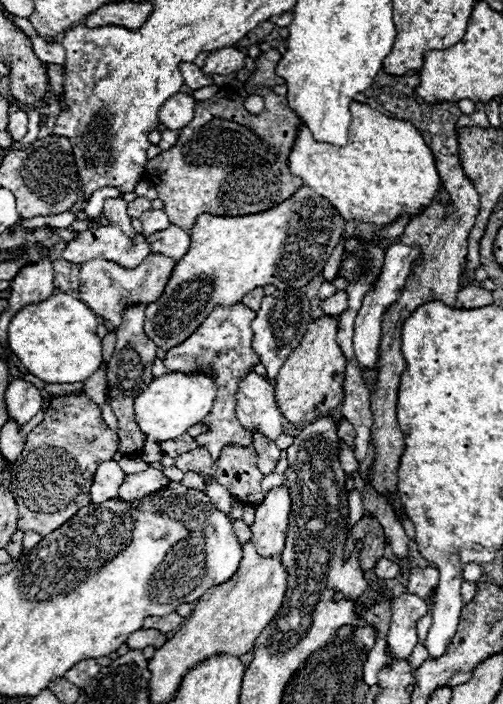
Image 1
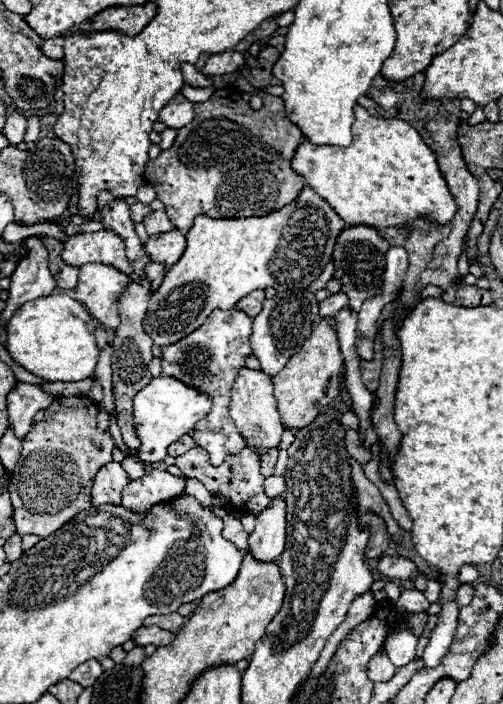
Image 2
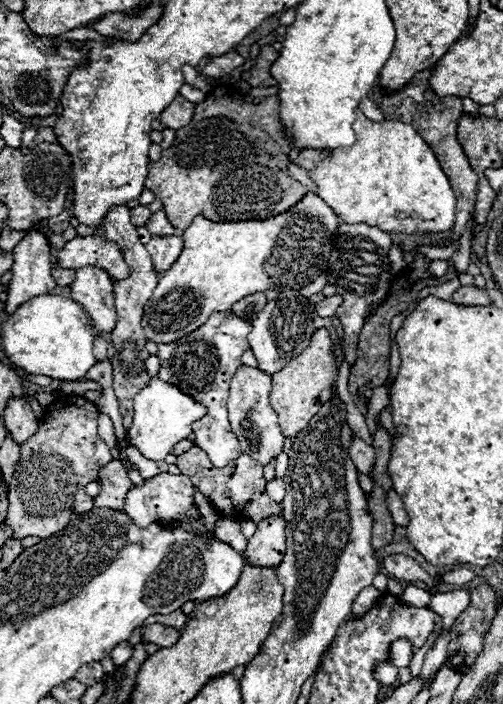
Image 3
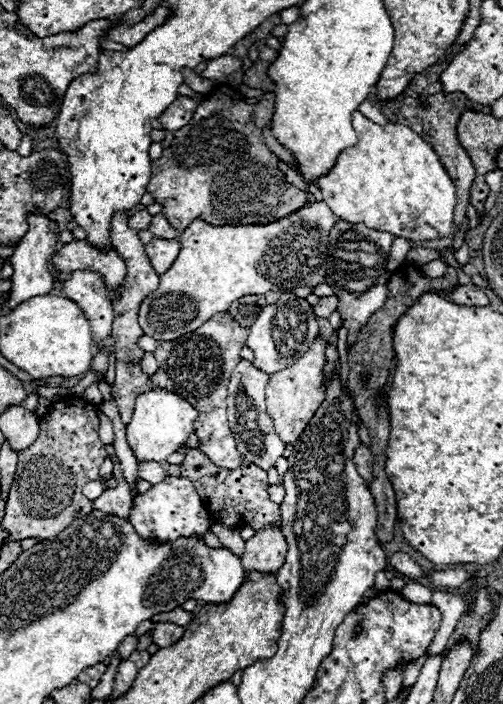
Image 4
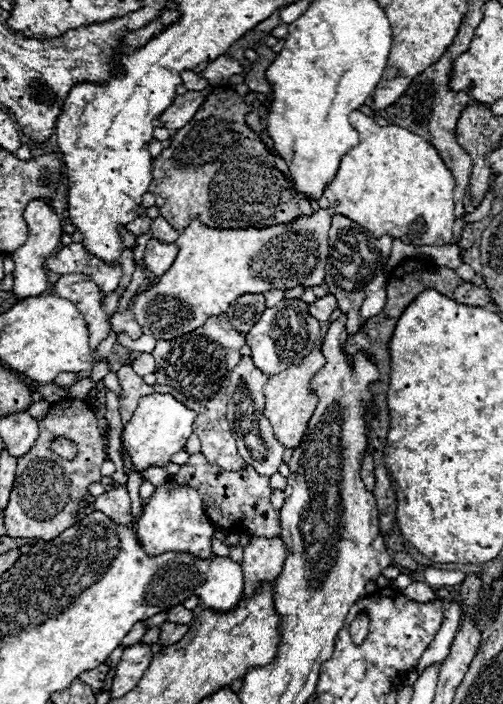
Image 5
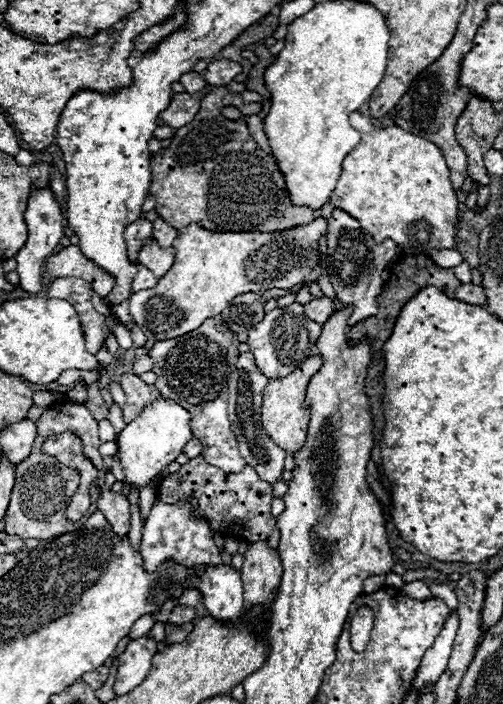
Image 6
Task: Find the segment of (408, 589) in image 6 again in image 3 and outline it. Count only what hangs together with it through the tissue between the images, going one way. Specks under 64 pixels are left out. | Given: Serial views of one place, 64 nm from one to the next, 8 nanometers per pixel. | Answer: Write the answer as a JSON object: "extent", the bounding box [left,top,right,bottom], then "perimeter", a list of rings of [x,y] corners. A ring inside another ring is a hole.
{"extent":[400,586,430,608],"perimeter":[[[408,586],[404,588],[400,600],[406,604],[406,606],[414,606],[414,608],[426,608],[430,604],[430,594],[422,588],[416,588],[416,586]]]}

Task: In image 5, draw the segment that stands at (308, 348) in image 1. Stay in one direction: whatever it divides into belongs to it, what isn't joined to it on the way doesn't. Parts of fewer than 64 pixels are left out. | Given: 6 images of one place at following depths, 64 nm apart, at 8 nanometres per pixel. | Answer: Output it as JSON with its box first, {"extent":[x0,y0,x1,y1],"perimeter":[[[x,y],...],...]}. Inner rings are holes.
{"extent":[264,346,326,448],"perimeter":[[[314,346],[310,350],[310,354],[304,356],[304,360],[298,366],[292,366],[292,368],[280,372],[280,374],[270,376],[270,380],[264,386],[264,398],[266,398],[264,416],[268,416],[268,420],[274,428],[274,436],[286,448],[296,448],[300,444],[300,440],[304,436],[304,430],[308,426],[308,420],[316,410],[318,396],[310,390],[310,382],[318,374],[318,370],[324,366],[324,362],[326,360],[324,360],[324,354],[322,354],[320,346]]]}

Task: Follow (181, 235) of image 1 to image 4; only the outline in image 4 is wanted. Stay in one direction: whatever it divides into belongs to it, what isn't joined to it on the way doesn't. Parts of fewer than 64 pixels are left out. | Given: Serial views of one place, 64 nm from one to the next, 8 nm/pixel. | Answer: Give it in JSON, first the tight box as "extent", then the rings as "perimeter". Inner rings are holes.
{"extent":[146,238,180,274],"perimeter":[[[152,238],[152,242],[146,244],[146,254],[152,262],[152,268],[156,270],[156,274],[164,274],[172,262],[176,260],[180,252],[180,240],[164,240],[164,238]]]}

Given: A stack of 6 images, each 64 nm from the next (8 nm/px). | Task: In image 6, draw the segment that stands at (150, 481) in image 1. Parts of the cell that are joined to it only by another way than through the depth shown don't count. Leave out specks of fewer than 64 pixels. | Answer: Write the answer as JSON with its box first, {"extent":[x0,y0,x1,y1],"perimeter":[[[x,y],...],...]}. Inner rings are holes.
{"extent":[140,498,220,572],"perimeter":[[[188,498],[186,502],[176,502],[176,504],[166,504],[162,500],[156,500],[154,506],[150,508],[150,514],[142,526],[142,544],[140,544],[140,554],[144,556],[144,564],[148,572],[154,572],[158,564],[164,560],[172,558],[180,564],[188,566],[198,566],[198,564],[220,564],[220,552],[212,540],[212,530],[208,522],[200,516],[194,516],[198,508],[196,498]]]}

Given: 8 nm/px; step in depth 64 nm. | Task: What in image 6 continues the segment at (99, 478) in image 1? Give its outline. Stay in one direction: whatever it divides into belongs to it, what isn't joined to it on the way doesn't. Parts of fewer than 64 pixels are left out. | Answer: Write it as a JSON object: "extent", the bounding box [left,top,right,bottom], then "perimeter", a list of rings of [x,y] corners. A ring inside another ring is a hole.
{"extent":[98,492,130,536],"perimeter":[[[102,492],[98,498],[98,510],[106,516],[118,536],[126,536],[130,530],[130,504],[122,492]]]}

